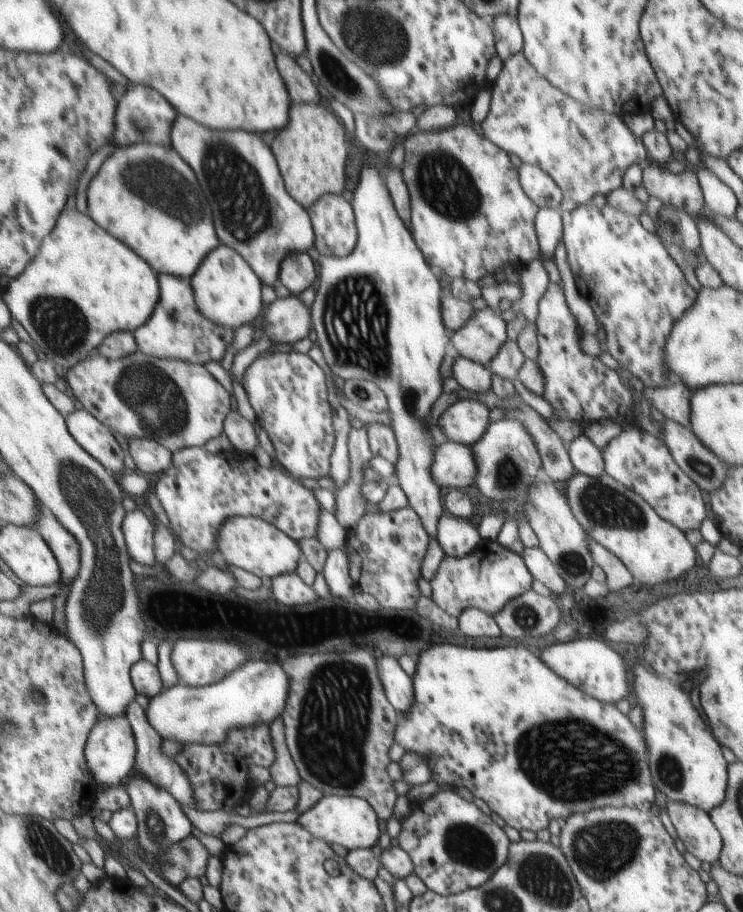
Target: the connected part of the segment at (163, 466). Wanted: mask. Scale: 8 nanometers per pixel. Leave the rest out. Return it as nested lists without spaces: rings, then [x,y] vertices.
[[[130,438],[128,452],[134,459],[139,474],[163,474],[174,464],[175,453],[162,446],[158,440]]]

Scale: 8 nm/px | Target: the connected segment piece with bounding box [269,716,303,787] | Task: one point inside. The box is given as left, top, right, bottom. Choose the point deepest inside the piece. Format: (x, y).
(284, 772)

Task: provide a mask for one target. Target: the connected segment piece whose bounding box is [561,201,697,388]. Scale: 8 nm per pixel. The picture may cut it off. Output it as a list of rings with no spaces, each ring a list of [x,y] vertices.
[[[594,202],[580,204],[572,212],[561,214],[564,248],[577,283],[578,291],[584,295],[596,316],[597,322],[606,332],[606,345],[619,367],[636,376],[644,387],[661,388],[669,384],[664,372],[664,344],[676,320],[695,304],[696,290],[686,282],[682,270],[670,258],[658,236],[648,232],[637,216],[621,212],[605,204],[599,208]]]

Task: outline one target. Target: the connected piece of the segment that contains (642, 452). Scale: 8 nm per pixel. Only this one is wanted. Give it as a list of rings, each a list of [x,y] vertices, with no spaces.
[[[639,426],[628,427],[606,446],[602,456],[604,472],[643,497],[660,517],[683,532],[700,530],[706,519],[706,504],[702,500],[702,492],[678,467],[668,453],[668,448],[652,434]]]

